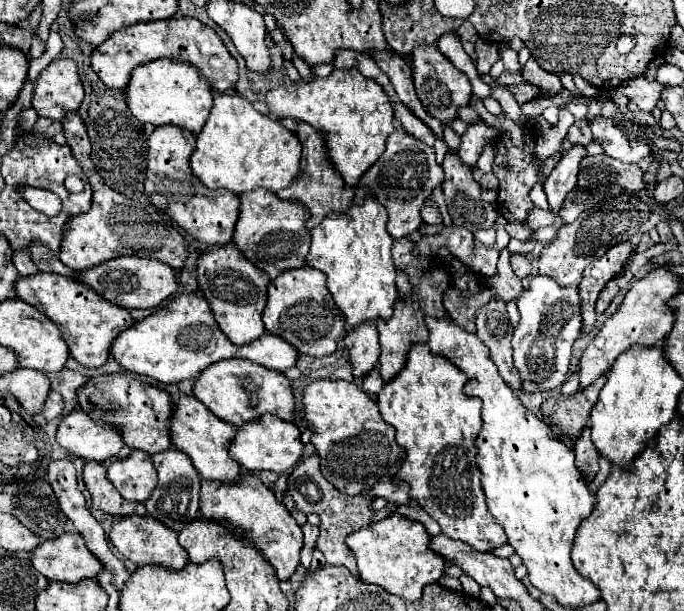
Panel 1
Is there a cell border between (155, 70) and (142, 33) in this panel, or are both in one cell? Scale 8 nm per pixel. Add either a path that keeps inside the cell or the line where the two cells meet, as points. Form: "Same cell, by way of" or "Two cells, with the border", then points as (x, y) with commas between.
Two cells, with the border (125, 90), (131, 79), (131, 74), (133, 70), (137, 69), (137, 66), (159, 58), (170, 58), (171, 60), (192, 64), (205, 76), (209, 83)

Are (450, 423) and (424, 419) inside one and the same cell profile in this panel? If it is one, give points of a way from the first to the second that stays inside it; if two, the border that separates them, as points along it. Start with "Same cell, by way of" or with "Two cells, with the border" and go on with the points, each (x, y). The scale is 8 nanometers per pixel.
Same cell, by way of (437, 415)

